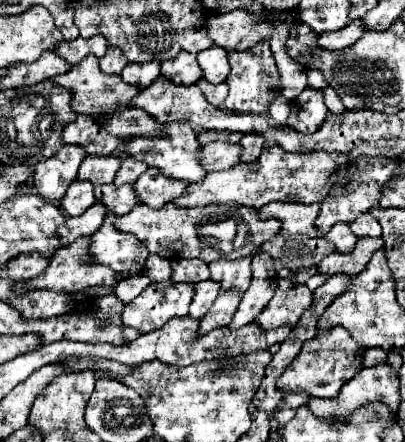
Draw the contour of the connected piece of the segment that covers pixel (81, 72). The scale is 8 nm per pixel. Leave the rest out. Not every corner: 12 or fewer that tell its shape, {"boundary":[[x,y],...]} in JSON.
{"boundary":[[84,57],[50,79],[80,115],[116,113],[140,91]]}

